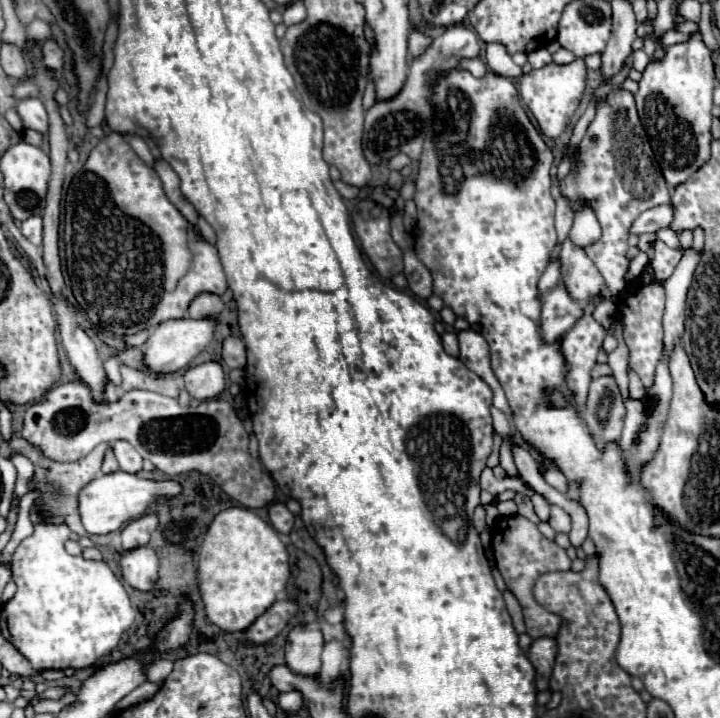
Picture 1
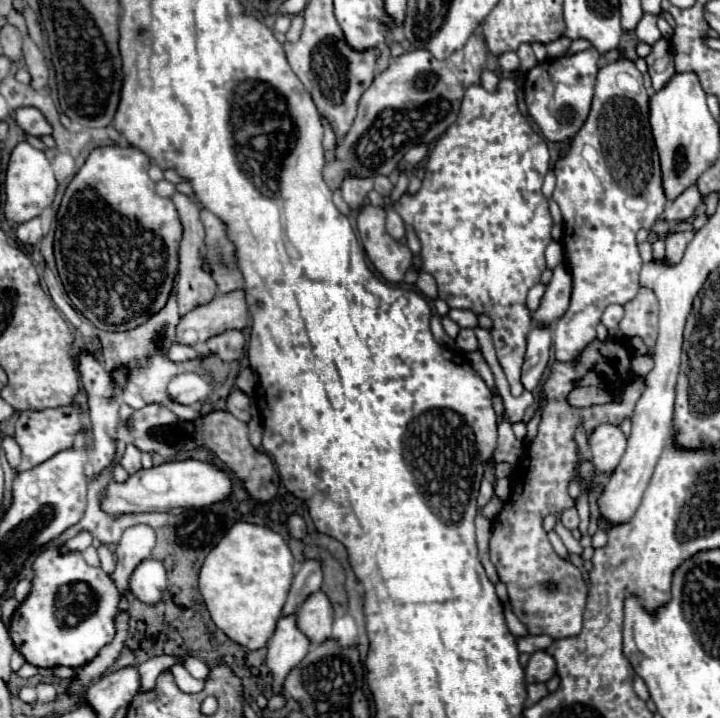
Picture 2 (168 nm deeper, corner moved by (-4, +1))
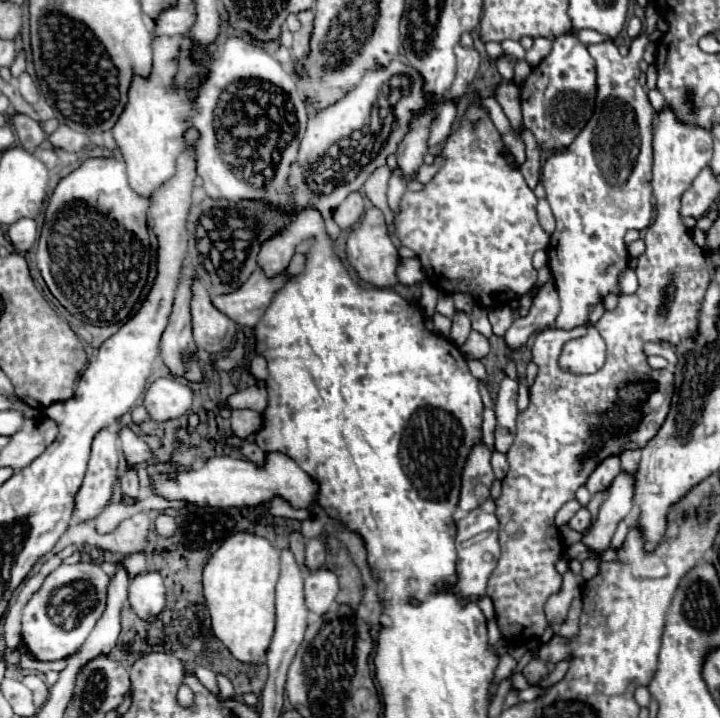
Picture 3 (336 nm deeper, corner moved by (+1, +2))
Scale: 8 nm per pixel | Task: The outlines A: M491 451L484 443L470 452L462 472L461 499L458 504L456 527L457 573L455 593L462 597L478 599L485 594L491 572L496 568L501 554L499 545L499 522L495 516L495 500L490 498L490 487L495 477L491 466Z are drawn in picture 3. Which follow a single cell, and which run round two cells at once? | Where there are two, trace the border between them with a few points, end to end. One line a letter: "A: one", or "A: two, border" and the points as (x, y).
A: two, border (489, 497), (475, 508), (460, 515)

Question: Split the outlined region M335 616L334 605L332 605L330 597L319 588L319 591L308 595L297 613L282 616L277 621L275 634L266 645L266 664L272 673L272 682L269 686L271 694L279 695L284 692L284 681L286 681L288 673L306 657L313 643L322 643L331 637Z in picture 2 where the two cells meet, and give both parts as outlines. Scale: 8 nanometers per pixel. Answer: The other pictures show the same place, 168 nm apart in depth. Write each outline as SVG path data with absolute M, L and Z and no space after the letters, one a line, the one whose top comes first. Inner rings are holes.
M319 588L319 591L308 595L297 612L300 631L305 633L312 643L322 643L332 634L332 624L336 614L330 597Z
M297 613L282 616L277 621L275 634L266 645L266 664L272 673L271 694L284 692L288 673L299 665L312 646L311 639L299 629Z

